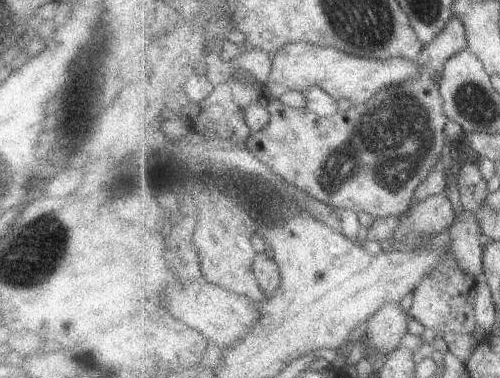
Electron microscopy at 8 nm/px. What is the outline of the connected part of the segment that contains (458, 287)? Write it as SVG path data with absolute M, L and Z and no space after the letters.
M450 250L449 254L445 255L437 265L437 268L415 290L413 303L408 313L426 328L434 329L442 335L474 334L478 326L475 315L477 281L478 279L460 270L453 252Z

